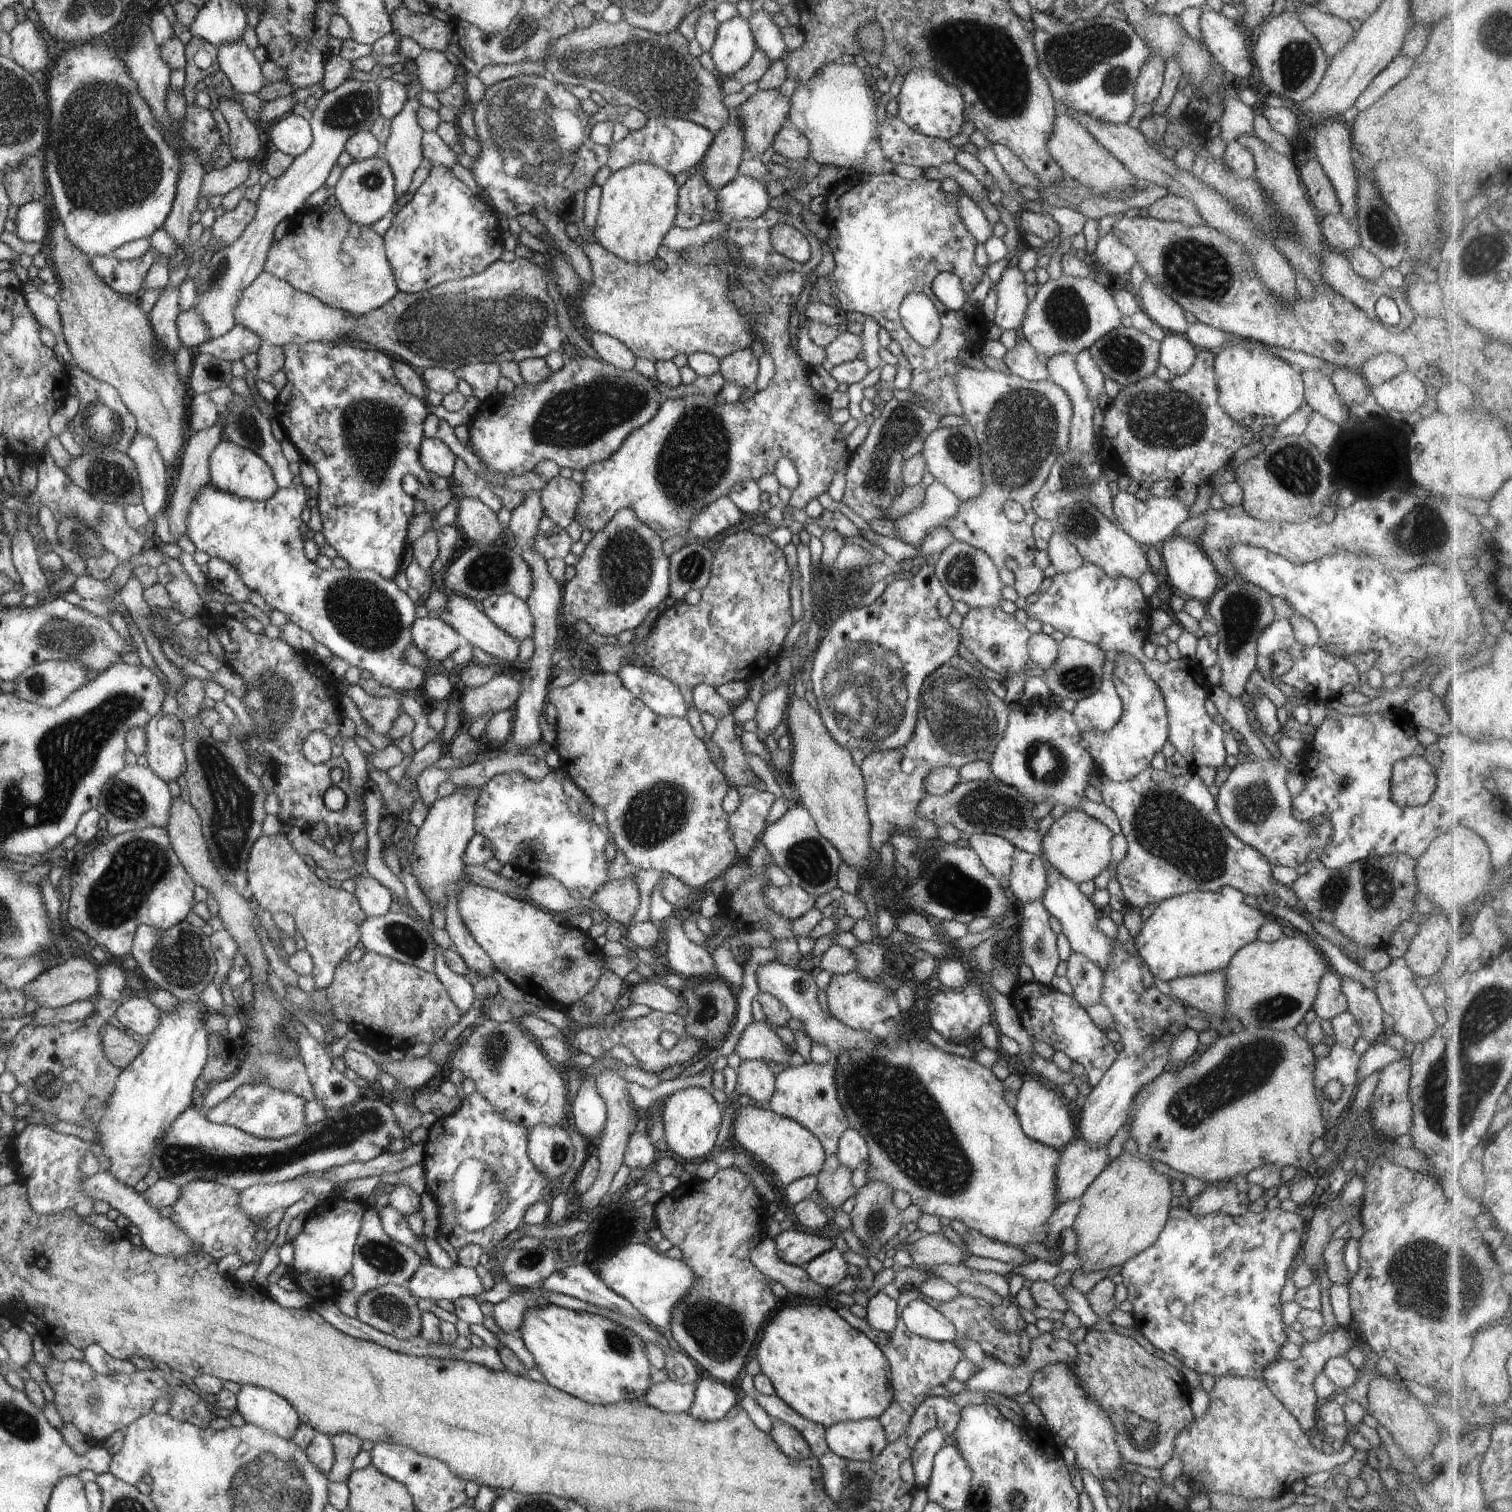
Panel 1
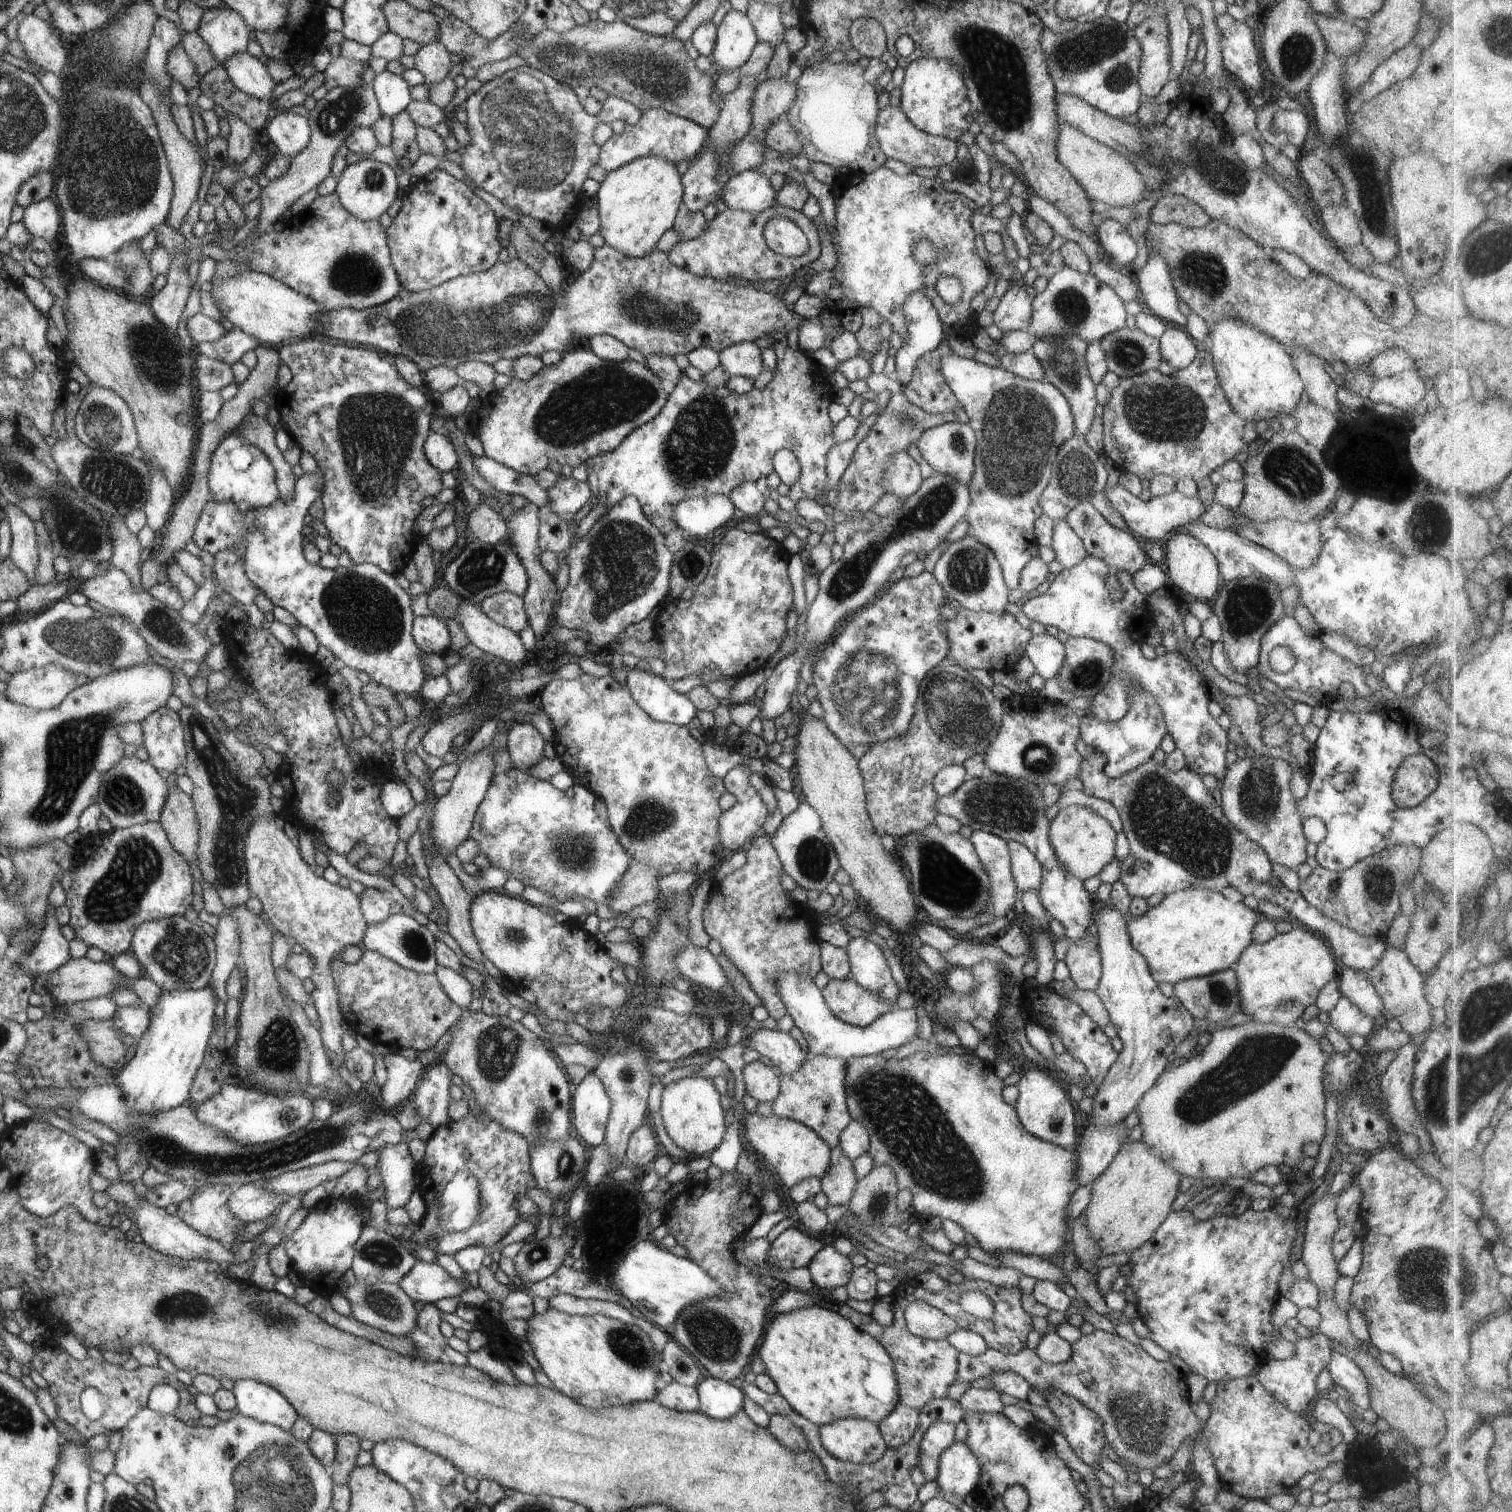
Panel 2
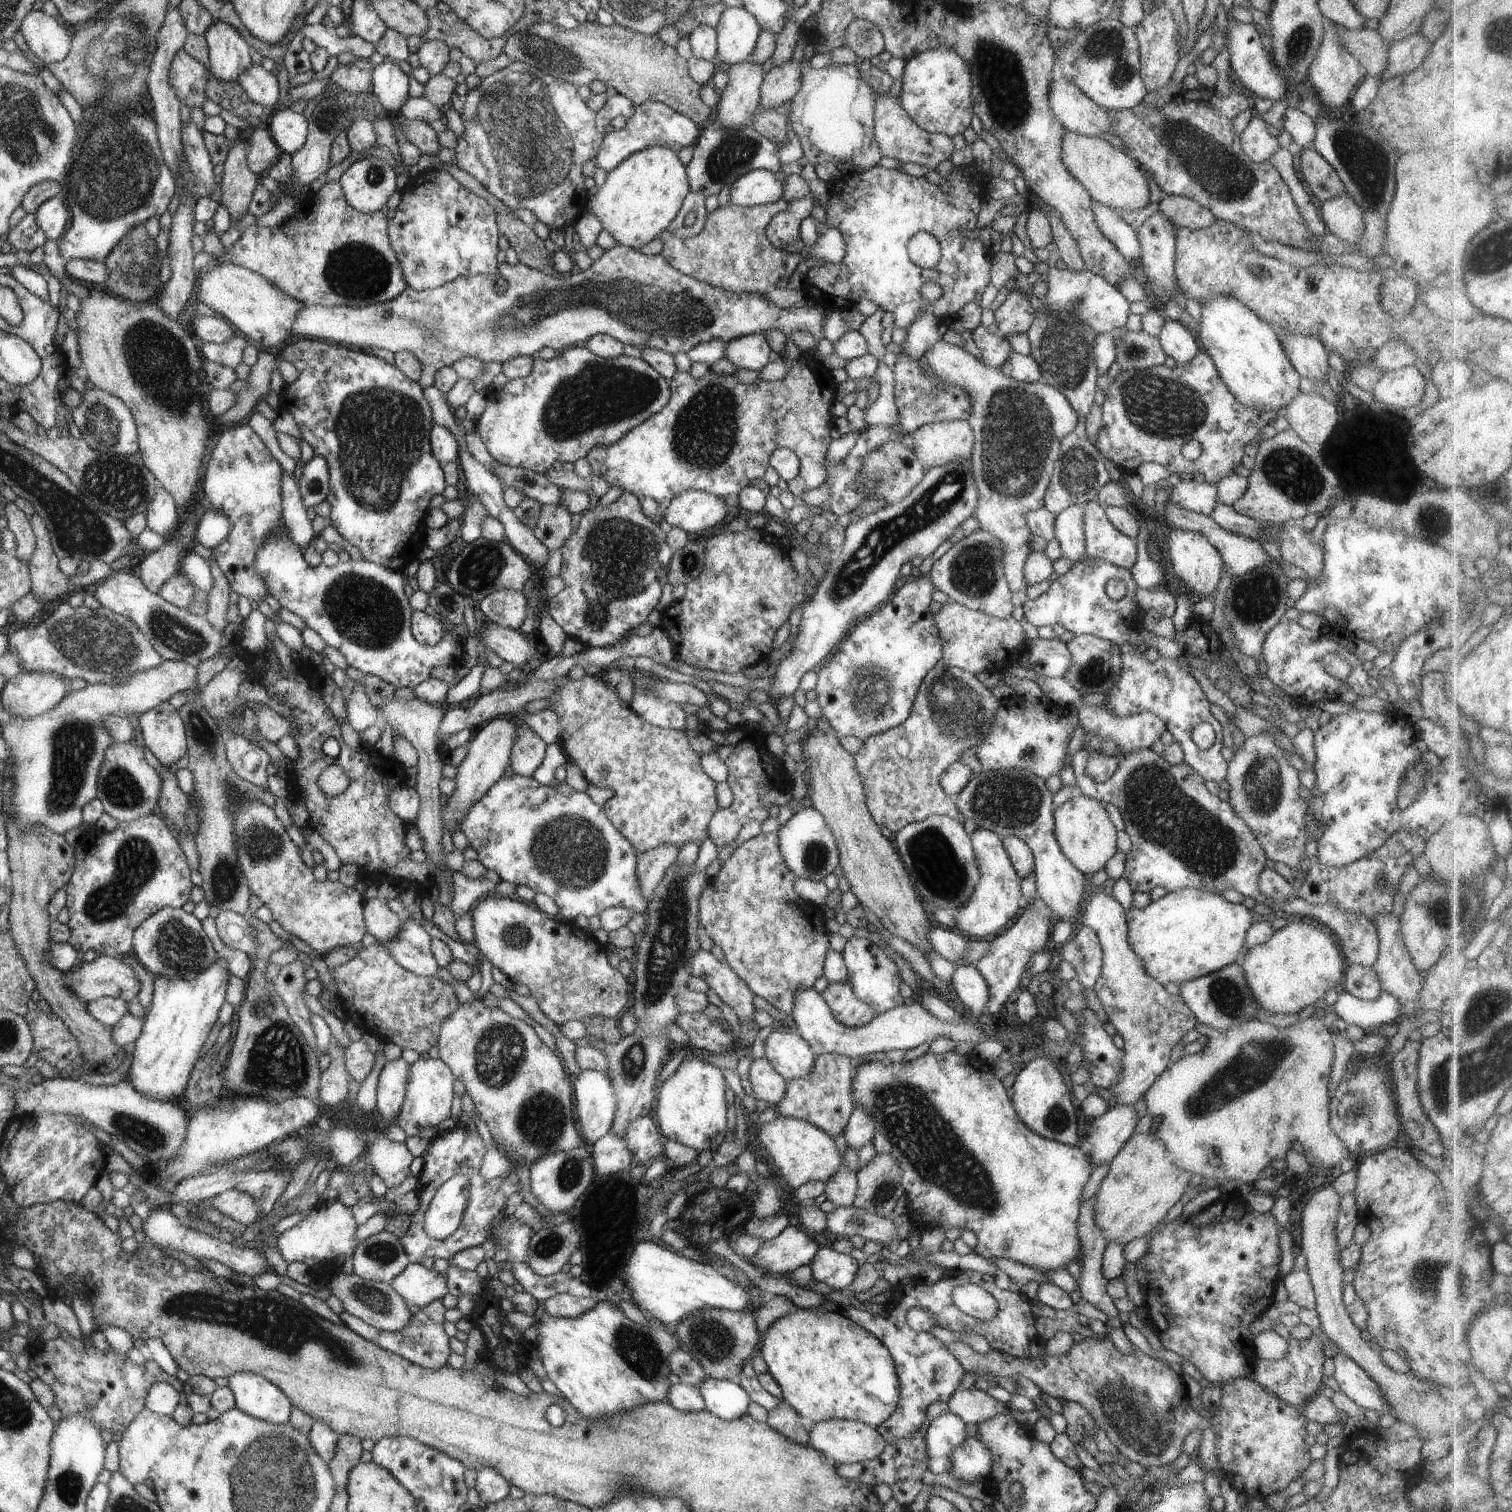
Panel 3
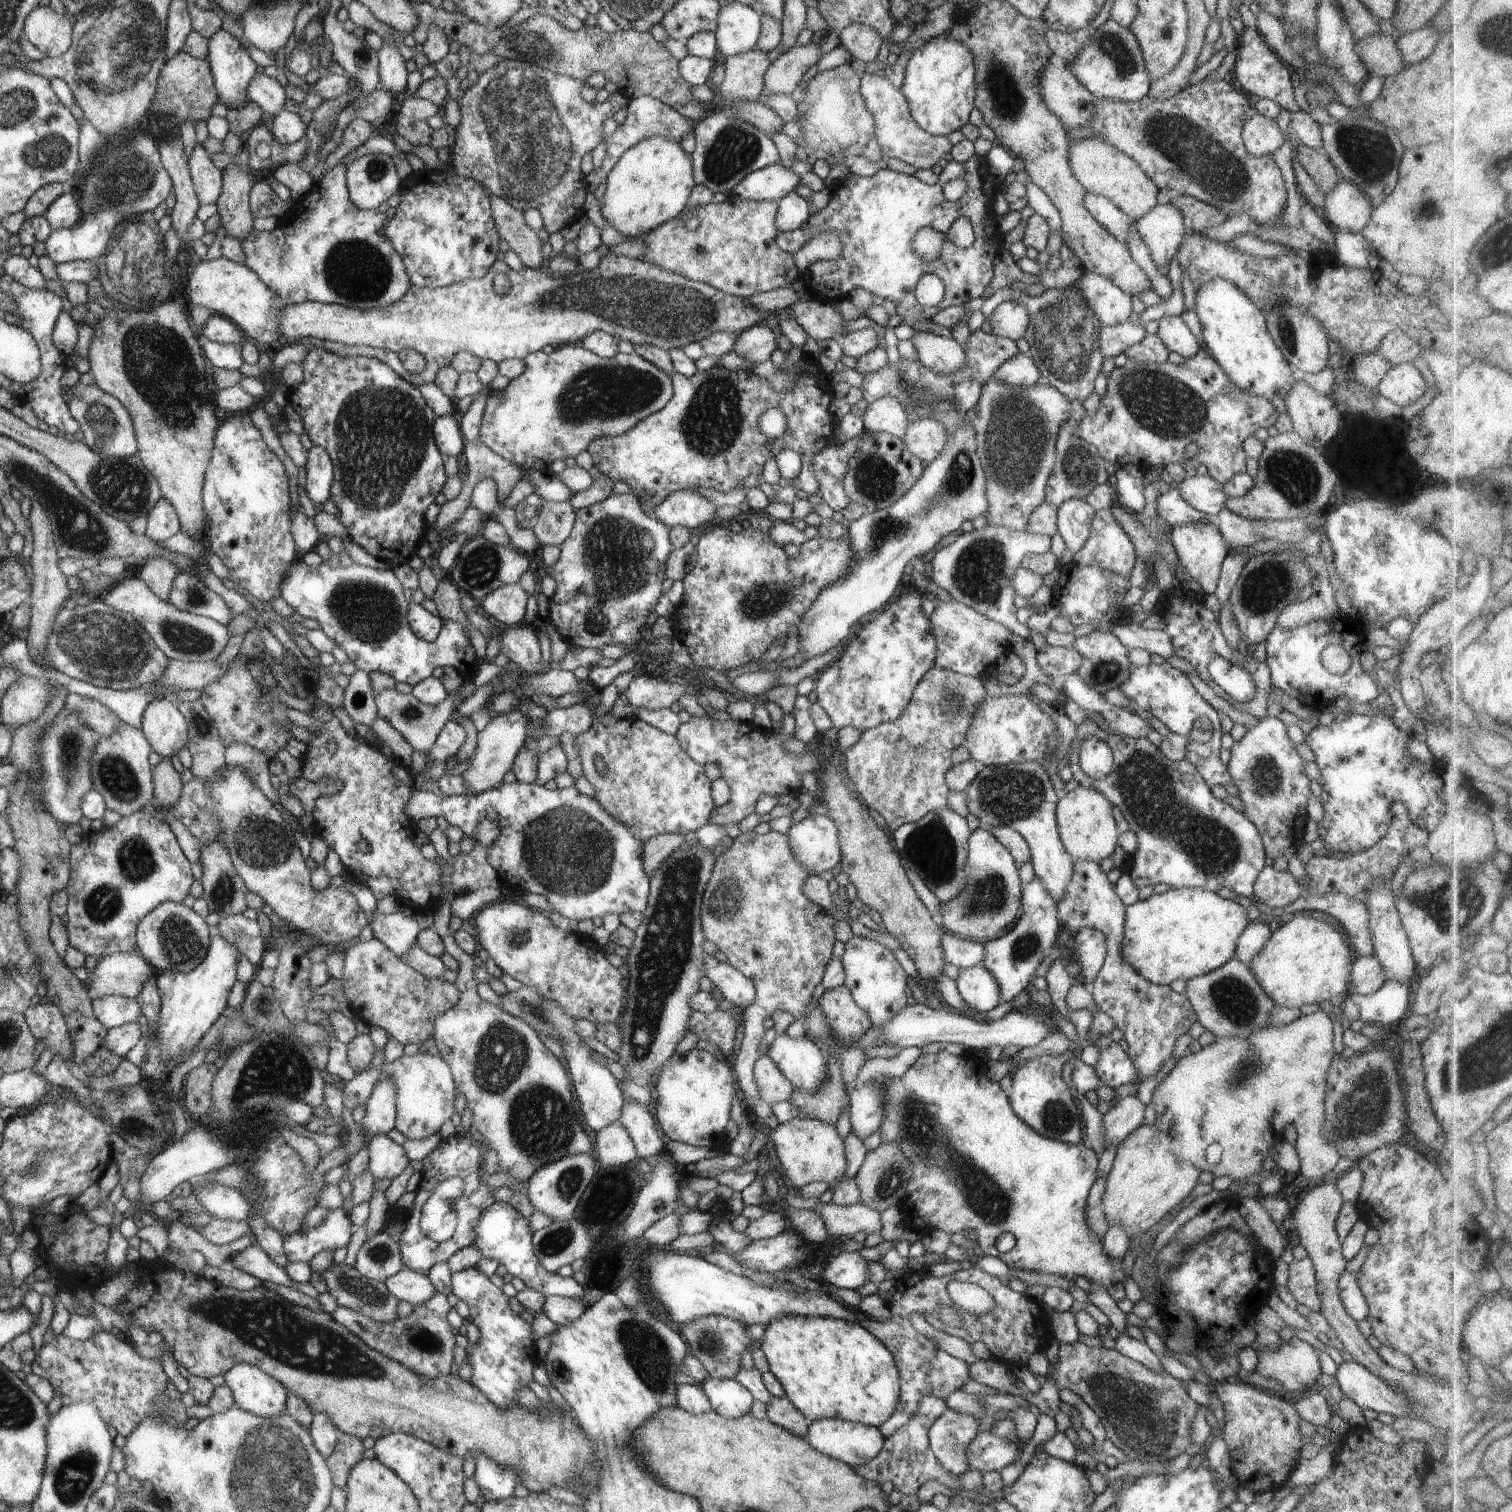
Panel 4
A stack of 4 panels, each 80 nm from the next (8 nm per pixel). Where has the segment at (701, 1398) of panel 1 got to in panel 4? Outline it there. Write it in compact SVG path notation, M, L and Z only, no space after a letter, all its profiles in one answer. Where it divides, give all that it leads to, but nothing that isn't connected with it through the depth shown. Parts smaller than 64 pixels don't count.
M709 1377L700 1385L709 1398L711 1410L727 1419L737 1419L748 1414L754 1398L735 1378Z

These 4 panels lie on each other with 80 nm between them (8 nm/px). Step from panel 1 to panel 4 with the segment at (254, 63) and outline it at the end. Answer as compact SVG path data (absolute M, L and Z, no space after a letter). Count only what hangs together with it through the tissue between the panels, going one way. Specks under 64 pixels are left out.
M257 73L249 82L247 96L249 101L256 102L268 115L275 116L284 110L286 90L276 78L270 77L266 73Z

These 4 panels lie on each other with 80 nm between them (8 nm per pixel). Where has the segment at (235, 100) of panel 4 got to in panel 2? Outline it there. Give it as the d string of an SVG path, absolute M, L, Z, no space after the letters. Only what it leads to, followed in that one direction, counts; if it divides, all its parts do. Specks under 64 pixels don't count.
M222 5L213 9L204 10L202 20L196 32L202 40L212 49L216 60L223 64L234 55L244 52L248 48L248 37L252 34L249 24L245 18L228 5Z

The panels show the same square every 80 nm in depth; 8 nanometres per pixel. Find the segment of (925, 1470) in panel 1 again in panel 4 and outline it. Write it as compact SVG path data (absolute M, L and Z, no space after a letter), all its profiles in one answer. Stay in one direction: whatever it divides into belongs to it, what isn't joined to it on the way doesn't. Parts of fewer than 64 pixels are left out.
M948 1408L932 1423L930 1448L944 1471L959 1476L970 1470L965 1452L967 1444L979 1433L979 1423L973 1416Z

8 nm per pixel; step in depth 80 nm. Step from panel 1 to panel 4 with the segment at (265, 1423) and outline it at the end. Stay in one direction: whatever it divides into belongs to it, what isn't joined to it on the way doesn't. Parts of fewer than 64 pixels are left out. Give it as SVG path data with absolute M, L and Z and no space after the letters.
M239 1363L224 1375L231 1388L235 1406L261 1417L275 1417L287 1410L289 1393L259 1367Z

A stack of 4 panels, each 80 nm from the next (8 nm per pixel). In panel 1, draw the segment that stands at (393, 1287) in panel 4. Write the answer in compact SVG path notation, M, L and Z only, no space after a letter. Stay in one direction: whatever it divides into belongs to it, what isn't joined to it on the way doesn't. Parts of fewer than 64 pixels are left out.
M422 1263L412 1279L404 1286L417 1298L428 1300L451 1300L470 1297L476 1300L486 1292L476 1269L457 1263L449 1269L435 1267L432 1263Z

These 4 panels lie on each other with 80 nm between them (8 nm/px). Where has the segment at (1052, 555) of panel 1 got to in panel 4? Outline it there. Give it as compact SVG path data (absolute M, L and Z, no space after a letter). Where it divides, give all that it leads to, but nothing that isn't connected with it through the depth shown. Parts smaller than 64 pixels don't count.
M1070 499L1058 508L1056 530L1068 550L1076 554L1089 537L1095 510L1085 500Z

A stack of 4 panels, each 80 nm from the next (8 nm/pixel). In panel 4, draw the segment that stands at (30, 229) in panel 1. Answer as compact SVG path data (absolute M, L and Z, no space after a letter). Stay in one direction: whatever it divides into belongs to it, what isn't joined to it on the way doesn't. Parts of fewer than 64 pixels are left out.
M68 189L56 198L43 217L51 226L52 231L73 227L81 219L81 209L74 196L74 191Z

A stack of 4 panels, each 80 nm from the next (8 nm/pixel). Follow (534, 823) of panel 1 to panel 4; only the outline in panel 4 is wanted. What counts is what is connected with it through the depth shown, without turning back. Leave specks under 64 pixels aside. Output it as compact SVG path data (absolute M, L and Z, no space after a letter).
M515 781L504 783L500 789L492 787L479 795L442 795L434 794L429 789L414 790L406 801L405 813L417 823L424 817L444 816L452 827L458 827L474 840L477 825L484 819L499 824L500 834L497 849L490 850L487 861L496 869L500 882L506 892L534 892L546 896L553 911L581 921L584 918L596 918L610 913L636 911L643 913L648 906L650 877L643 869L643 842L629 828L610 816L605 808L594 798L580 794L576 787L546 789L544 785Z

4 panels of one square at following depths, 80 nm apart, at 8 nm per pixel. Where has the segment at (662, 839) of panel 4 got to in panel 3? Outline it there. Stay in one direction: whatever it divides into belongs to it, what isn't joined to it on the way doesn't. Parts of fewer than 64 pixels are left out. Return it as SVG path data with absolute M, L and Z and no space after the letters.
M663 844L639 855L637 879L641 893L648 904L654 896L656 887L662 882L666 871L676 861L679 850L677 846Z

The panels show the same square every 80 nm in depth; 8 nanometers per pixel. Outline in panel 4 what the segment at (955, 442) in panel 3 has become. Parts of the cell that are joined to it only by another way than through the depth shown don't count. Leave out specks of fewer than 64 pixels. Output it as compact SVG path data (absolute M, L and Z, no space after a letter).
M932 418L908 423L902 440L906 448L924 464L930 464L947 445L947 428Z

